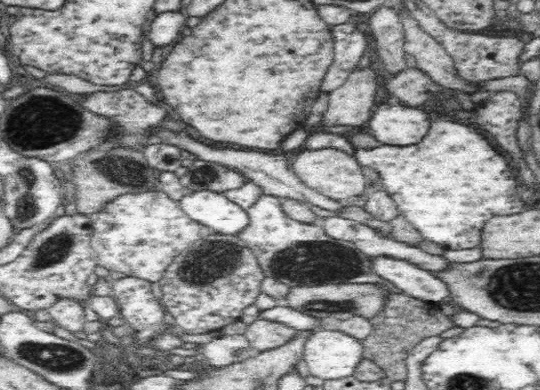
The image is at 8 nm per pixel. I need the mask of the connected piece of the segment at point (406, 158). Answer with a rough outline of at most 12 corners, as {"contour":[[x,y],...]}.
{"contour":[[470,125],[357,147],[400,216],[445,250],[479,248],[521,182]]}

